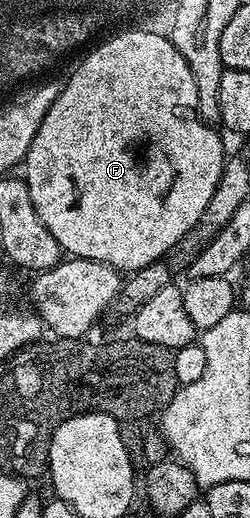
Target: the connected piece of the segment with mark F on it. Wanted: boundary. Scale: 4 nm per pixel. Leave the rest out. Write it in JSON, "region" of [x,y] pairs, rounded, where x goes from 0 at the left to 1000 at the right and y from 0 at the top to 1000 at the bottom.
{"region":[[[492,58],[336,108],[332,122],[288,139],[284,153],[248,160],[228,193],[212,193],[196,216],[180,216],[180,232],[164,232],[164,247],[148,247],[148,263],[132,263],[132,278],[100,307],[100,349],[116,378],[132,378],[132,402],[148,417],[164,417],[164,432],[180,432],[196,448],[212,448],[212,463],[228,463],[228,471],[272,492],[416,506],[480,525],[536,525],[584,514],[624,512],[712,477],[700,473],[776,436],[792,438],[808,431],[836,386],[852,386],[852,371],[876,359],[900,311],[888,266],[896,261],[860,249],[856,241],[796,226],[788,162],[772,154],[772,139],[756,139],[740,108],[708,100],[680,71],[664,64],[616,66],[604,58]]]}

